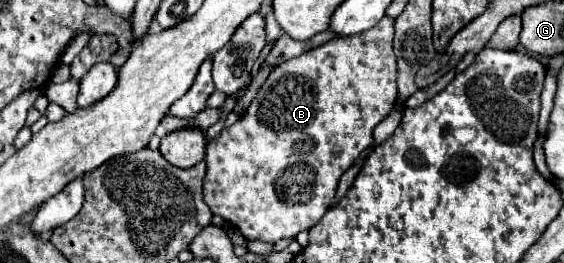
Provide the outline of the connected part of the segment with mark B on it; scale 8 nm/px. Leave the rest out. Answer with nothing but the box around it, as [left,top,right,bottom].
[204,16,398,242]

